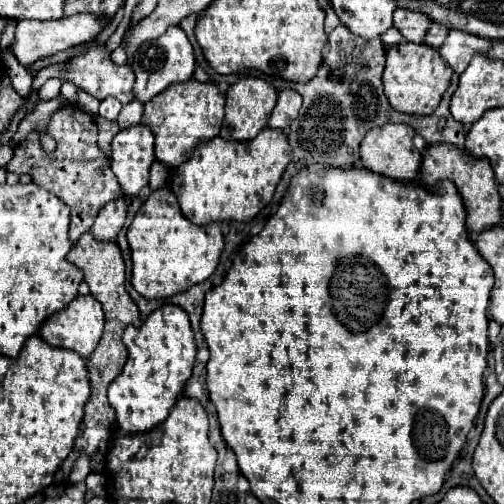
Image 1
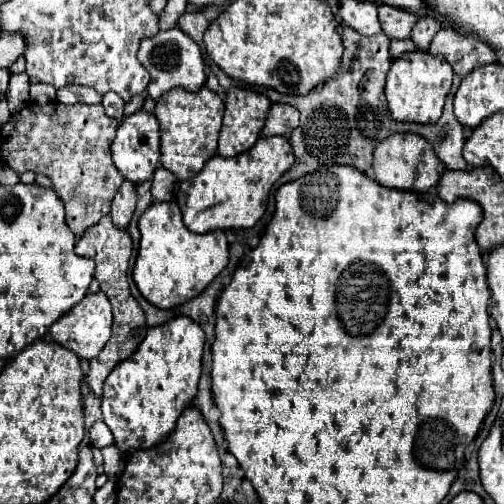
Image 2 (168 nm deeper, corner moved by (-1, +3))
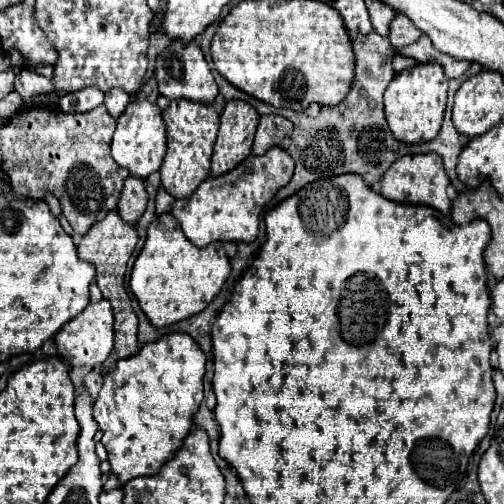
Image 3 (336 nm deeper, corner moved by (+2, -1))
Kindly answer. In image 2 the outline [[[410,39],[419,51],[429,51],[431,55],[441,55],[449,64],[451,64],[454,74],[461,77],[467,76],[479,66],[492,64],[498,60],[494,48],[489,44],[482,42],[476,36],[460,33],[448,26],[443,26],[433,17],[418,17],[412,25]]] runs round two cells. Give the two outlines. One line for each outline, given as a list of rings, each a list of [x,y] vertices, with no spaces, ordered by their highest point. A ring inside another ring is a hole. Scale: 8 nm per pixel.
[[[418,17],[412,25],[410,39],[419,51],[426,51],[428,44],[434,38],[435,33],[441,30],[442,24],[433,17]]]
[[[448,26],[435,33],[426,51],[431,55],[441,55],[451,64],[454,74],[467,76],[479,66],[492,64],[498,60],[494,48],[476,36],[460,33]]]

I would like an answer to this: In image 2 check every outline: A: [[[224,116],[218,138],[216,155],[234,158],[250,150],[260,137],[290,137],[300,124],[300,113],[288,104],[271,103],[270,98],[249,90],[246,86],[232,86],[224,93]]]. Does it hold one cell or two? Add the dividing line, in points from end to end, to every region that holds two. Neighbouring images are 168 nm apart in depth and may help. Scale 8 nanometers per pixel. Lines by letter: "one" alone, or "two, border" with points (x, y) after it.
A: two, border (272, 103), (264, 124), (260, 129), (260, 136)

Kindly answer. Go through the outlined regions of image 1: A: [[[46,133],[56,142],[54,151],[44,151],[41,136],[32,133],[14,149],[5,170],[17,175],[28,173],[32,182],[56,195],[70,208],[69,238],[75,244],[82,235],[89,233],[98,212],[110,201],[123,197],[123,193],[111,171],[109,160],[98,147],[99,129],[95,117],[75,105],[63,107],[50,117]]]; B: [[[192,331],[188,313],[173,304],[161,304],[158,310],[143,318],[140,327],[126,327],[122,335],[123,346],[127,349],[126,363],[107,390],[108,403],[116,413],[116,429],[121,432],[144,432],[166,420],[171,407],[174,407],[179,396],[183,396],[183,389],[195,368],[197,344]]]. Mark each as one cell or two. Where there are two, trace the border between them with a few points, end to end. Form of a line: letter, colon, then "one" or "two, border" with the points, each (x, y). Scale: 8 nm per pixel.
A: one
B: one

